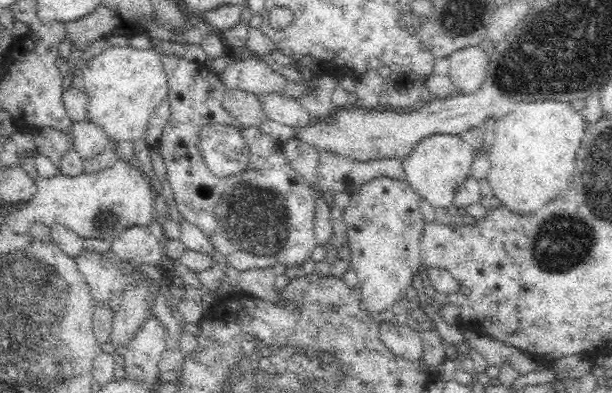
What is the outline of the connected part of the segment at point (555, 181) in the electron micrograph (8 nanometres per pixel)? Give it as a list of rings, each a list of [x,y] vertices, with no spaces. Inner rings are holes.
[[[563,101],[514,103],[508,115],[494,122],[485,147],[489,150],[489,186],[500,205],[519,215],[535,213],[563,190],[573,177],[575,155],[586,121],[581,112]]]

